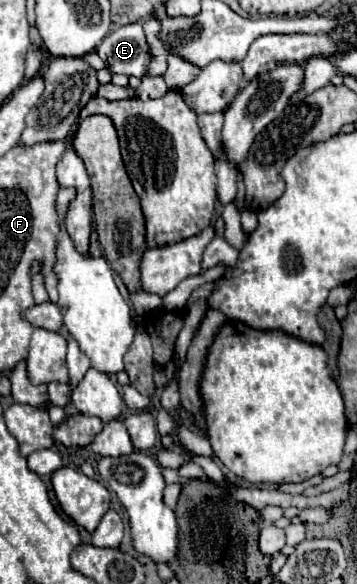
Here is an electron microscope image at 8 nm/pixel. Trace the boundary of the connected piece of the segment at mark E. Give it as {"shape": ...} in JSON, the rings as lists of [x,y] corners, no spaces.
{"shape":[[[116,26],[96,48],[96,54],[106,62],[110,74],[142,78],[148,64],[148,44],[142,26]]]}

